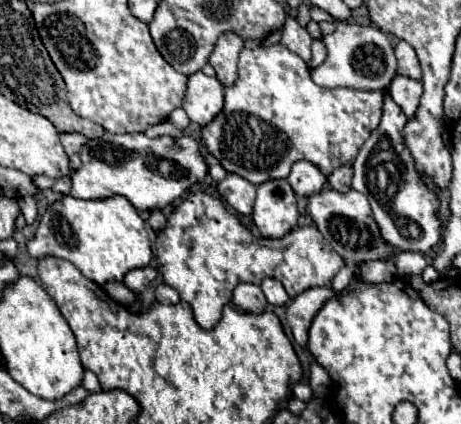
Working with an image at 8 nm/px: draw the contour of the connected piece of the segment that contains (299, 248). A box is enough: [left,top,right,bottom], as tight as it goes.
[156,191,346,329]

